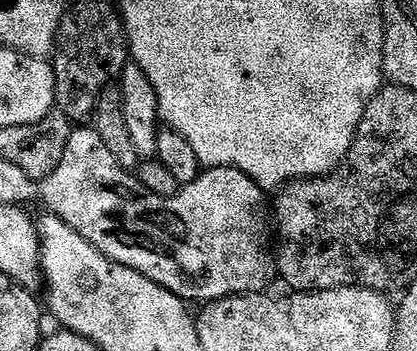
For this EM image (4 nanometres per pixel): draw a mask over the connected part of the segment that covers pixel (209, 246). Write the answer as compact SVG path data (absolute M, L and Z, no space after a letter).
M88 126L88 128L78 128L75 127L73 131L70 133L70 141L68 142L68 146L66 147L66 153L64 154L64 158L60 162L60 166L56 166L56 170L54 173L52 173L50 176L47 176L45 180L41 181L40 188L42 188L42 196L44 199L46 199L46 204L51 213L54 213L55 215L58 215L61 217L63 221L65 221L66 224L71 224L83 237L85 237L86 240L92 242L94 245L97 246L101 250L102 253L107 256L110 260L114 260L118 264L124 265L126 268L135 268L136 271L138 271L140 274L144 274L148 277L152 282L156 282L160 285L161 288L166 288L169 292L174 293L175 296L182 297L183 301L191 302L190 300L202 300L201 302L209 302L211 300L223 300L226 296L245 296L247 294L258 294L261 293L263 290L269 289L266 288L270 284L270 279L273 278L273 276L276 276L276 256L275 253L272 251L272 244L270 248L270 236L272 240L272 212L270 209L270 212L268 209L266 209L266 196L267 193L257 184L255 180L252 179L248 174L244 174L240 169L238 168L208 168L205 169L201 174L203 176L195 175L191 182L191 184L186 184L183 186L182 189L179 190L178 193L175 194L175 196L161 196L158 192L153 192L152 189L149 188L146 184L141 184L140 181L137 180L136 177L133 176L132 173L129 172L126 168L127 165L123 163L121 159L116 155L115 149L111 147L109 144L103 140L102 135L99 134L99 132L95 131L93 127Z

